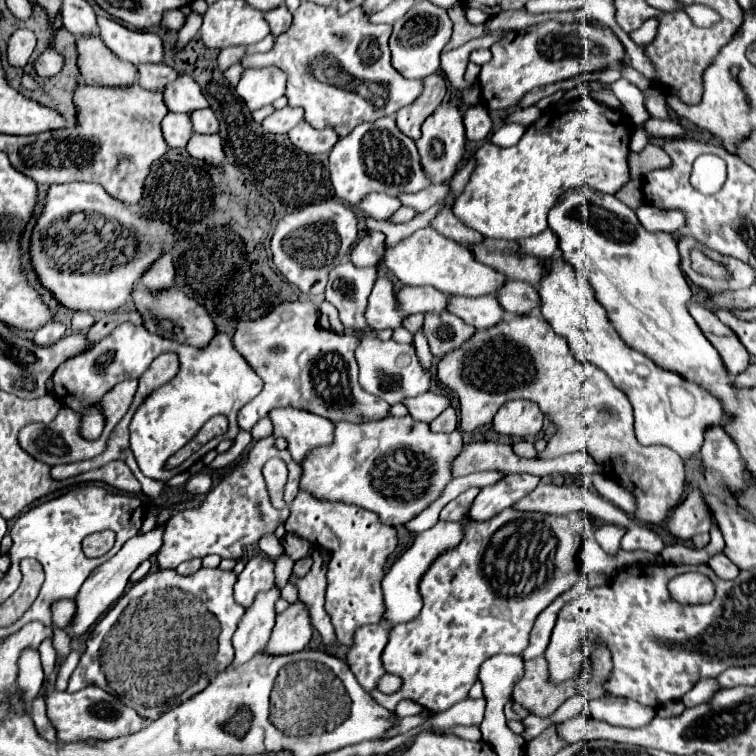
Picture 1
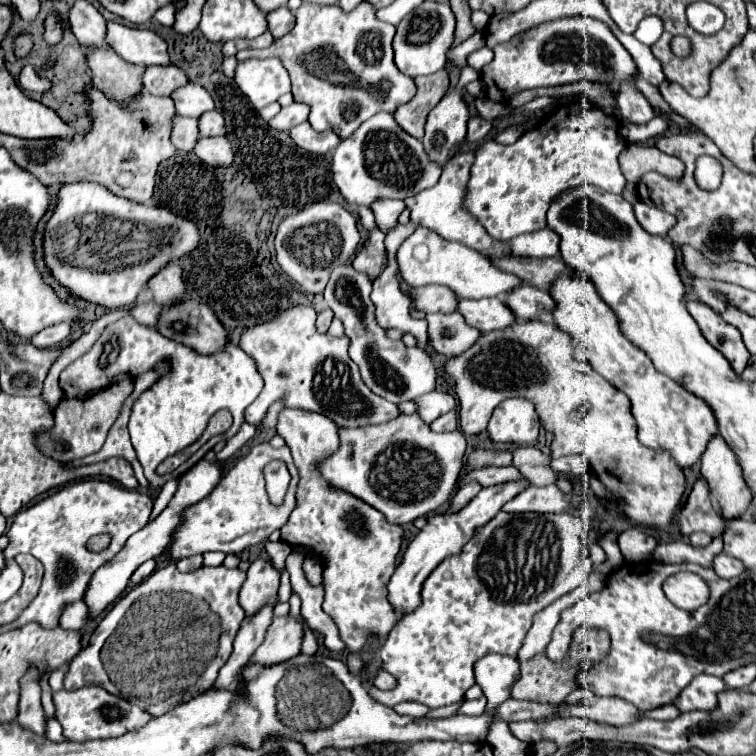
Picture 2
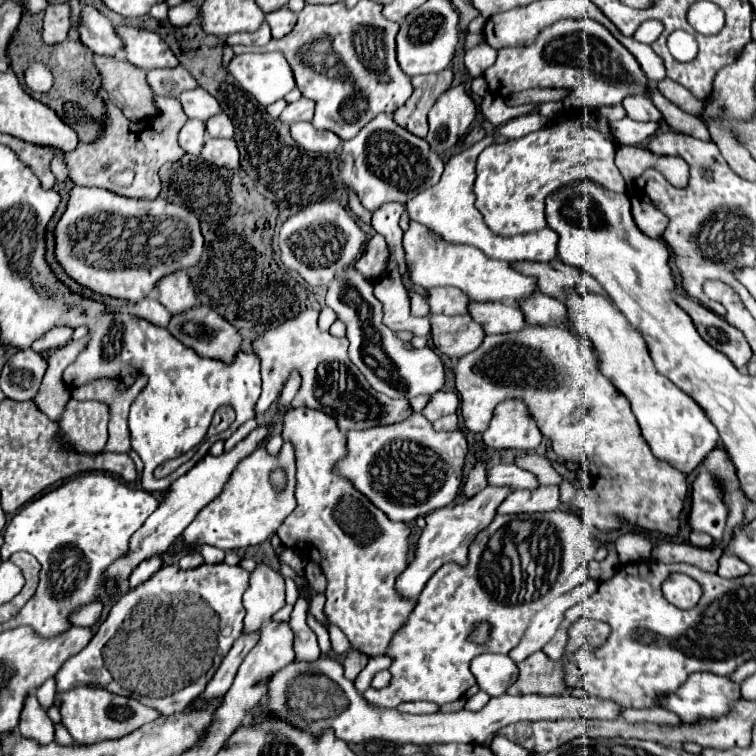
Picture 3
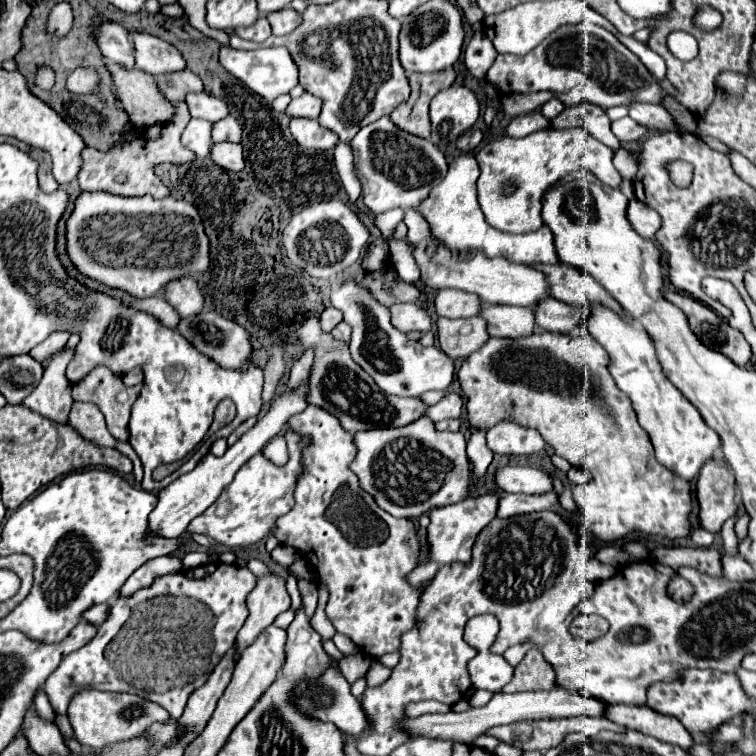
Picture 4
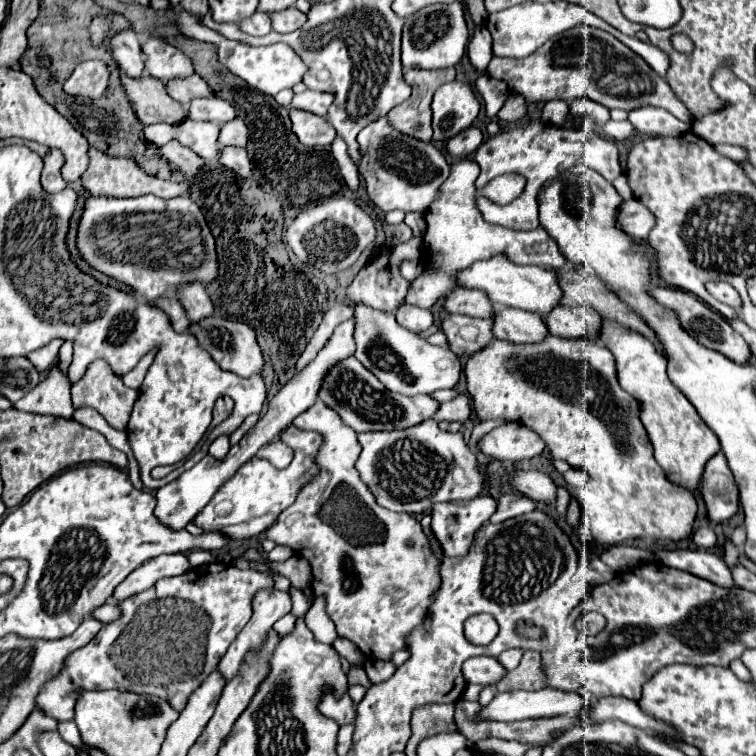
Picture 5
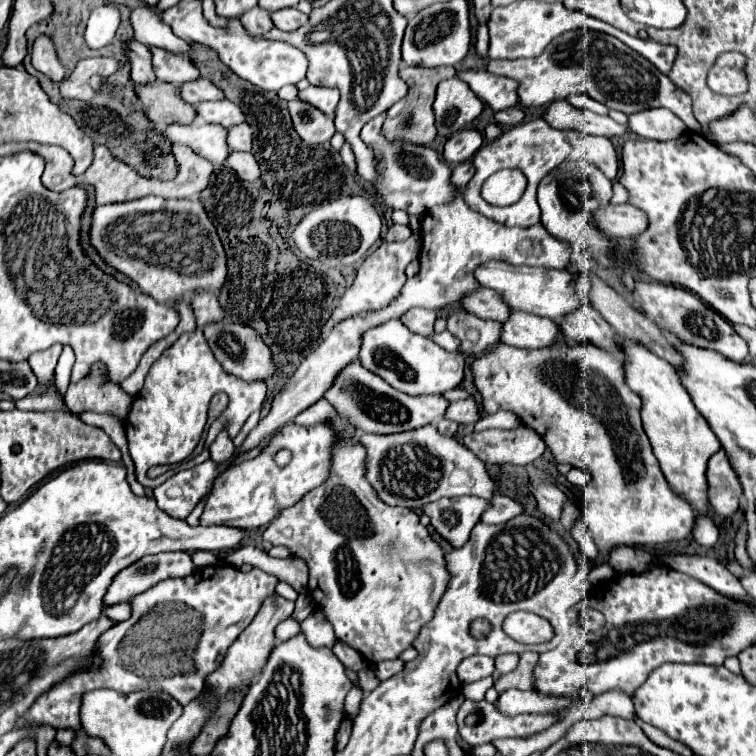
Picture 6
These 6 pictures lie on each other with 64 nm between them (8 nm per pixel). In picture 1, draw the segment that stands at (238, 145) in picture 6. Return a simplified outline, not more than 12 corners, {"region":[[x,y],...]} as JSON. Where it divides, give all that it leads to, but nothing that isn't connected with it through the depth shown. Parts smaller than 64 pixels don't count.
{"region":[[210,108],[192,112],[196,134],[216,134],[220,122]]}

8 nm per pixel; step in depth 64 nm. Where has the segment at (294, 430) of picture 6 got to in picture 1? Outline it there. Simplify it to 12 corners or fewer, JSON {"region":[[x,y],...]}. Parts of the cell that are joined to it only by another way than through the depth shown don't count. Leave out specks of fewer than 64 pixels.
{"region":[[274,438],[258,440],[198,508],[176,512],[158,566],[218,554],[238,560],[288,520],[270,504],[262,466],[288,464],[302,468]]}

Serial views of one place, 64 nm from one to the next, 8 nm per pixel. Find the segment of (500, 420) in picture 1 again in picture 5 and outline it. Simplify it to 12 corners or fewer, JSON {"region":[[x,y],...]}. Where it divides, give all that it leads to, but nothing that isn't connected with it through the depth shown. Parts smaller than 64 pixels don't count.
{"region":[[510,422],[476,448],[492,460],[520,462],[542,454],[534,430]]}

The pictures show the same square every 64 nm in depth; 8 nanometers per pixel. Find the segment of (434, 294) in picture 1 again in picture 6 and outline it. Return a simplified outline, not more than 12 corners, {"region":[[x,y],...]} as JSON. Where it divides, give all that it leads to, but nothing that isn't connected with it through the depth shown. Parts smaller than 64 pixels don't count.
{"region":[[480,288],[462,306],[504,324],[512,312],[492,288]]}

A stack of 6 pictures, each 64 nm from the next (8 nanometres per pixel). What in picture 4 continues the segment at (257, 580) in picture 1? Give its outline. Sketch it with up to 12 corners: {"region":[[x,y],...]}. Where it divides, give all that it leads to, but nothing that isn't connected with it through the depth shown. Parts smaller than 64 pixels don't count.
{"region":[[264,576],[248,594],[250,616],[234,658],[290,608],[286,582]]}

